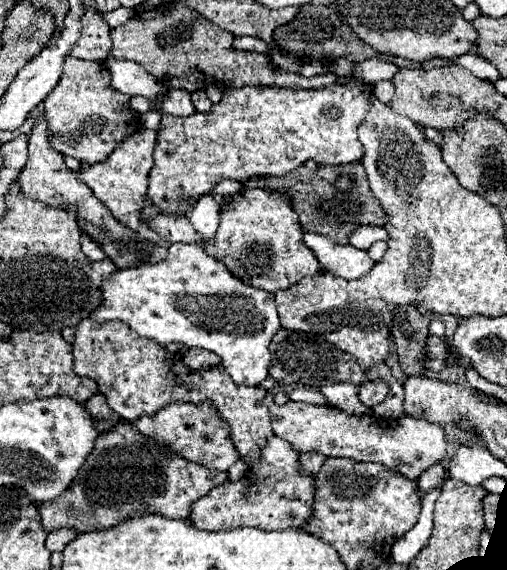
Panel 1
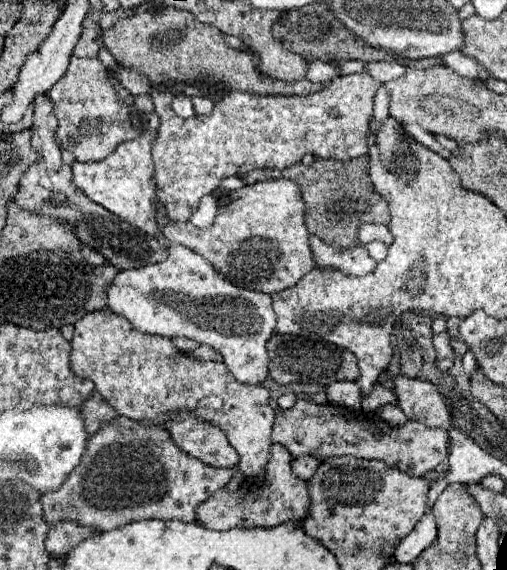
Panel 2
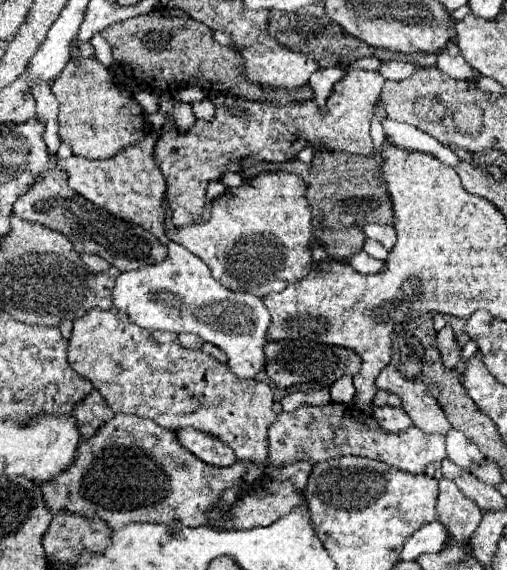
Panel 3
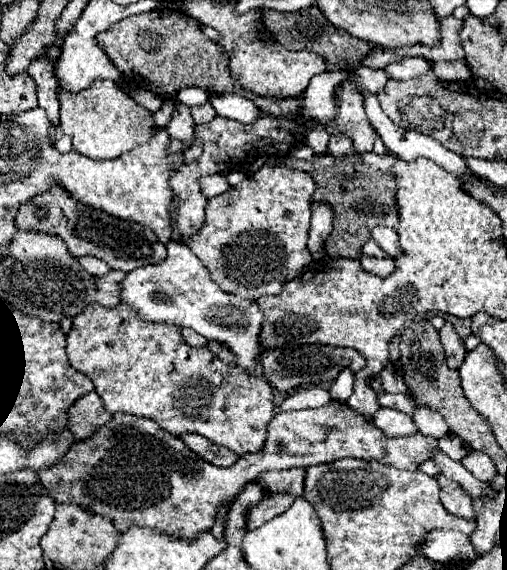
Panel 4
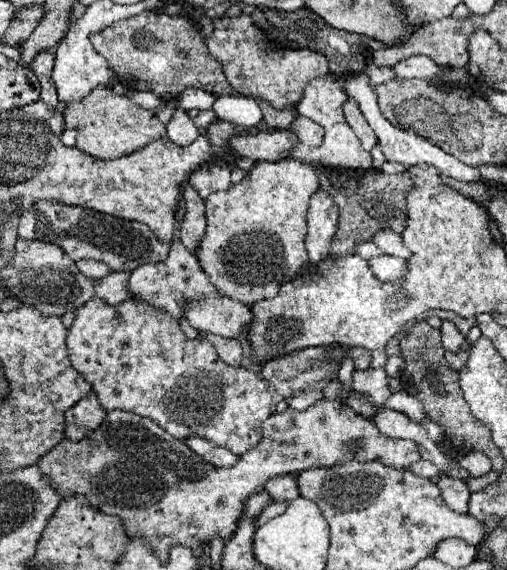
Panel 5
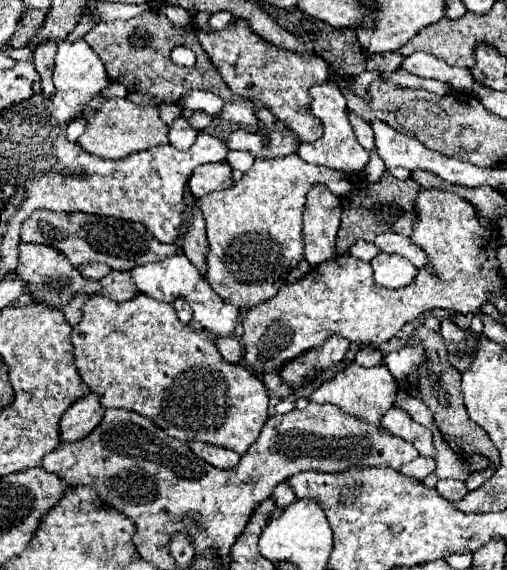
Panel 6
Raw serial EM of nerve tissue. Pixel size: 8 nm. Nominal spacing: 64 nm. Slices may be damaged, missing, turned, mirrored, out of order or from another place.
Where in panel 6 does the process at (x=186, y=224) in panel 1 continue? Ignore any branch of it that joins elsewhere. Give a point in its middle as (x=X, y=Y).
(x=255, y=230)

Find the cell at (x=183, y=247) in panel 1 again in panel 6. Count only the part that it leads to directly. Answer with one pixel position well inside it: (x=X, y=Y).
(x=175, y=277)

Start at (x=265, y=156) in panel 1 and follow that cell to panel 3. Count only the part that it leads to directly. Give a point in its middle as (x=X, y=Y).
(x=190, y=160)

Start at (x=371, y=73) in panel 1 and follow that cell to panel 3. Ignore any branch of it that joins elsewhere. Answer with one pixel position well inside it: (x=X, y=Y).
(x=396, y=71)

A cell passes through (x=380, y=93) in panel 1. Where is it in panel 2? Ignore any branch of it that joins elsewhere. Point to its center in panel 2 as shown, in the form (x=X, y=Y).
(x=382, y=100)

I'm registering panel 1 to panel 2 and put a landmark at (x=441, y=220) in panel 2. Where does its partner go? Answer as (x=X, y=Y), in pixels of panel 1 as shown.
(x=441, y=220)

